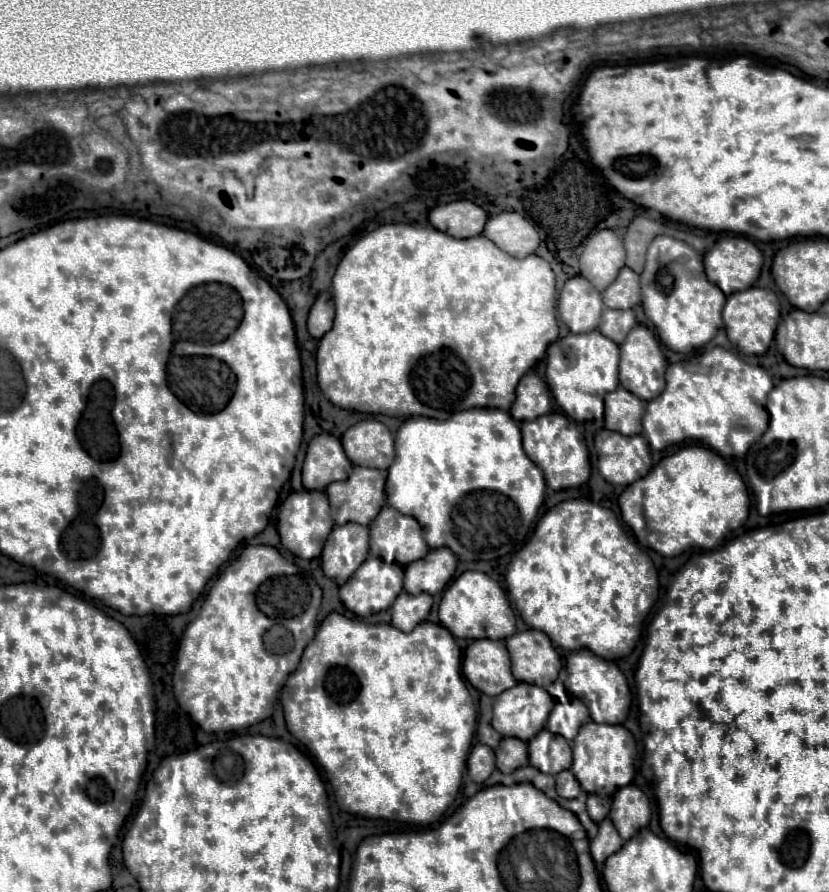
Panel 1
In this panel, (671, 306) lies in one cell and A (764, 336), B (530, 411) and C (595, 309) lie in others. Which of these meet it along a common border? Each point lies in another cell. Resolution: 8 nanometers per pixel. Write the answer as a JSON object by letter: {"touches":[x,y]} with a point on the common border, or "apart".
{"A":{"touches":[721,315]},"B":"apart","C":"apart"}

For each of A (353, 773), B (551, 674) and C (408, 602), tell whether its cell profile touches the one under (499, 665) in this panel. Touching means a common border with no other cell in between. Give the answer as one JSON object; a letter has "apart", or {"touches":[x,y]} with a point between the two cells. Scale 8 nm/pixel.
{"A":{"touches":[462,672]},"B":{"touches":[510,661]},"C":"apart"}

